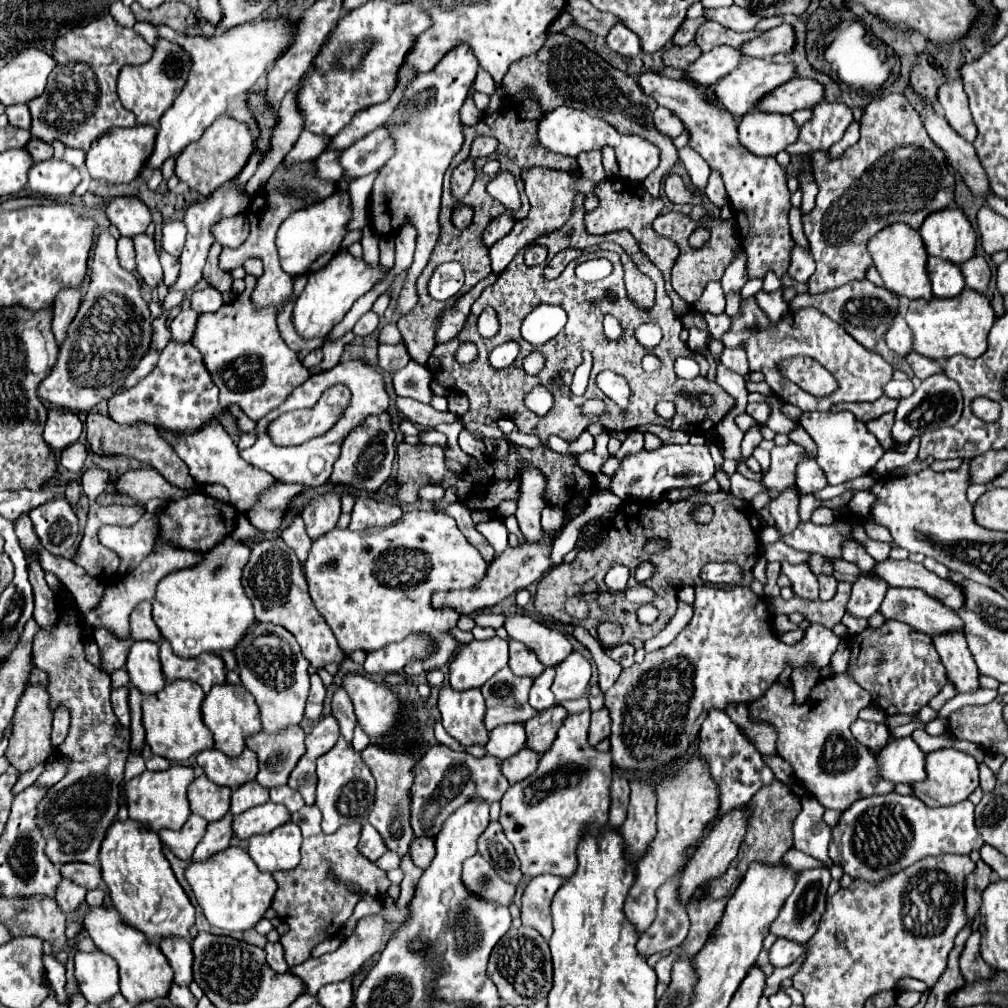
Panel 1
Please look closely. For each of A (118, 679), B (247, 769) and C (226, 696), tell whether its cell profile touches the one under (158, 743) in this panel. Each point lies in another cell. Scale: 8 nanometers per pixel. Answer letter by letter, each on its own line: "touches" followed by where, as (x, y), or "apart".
A: apart
B: touches (204, 749)
C: touches (204, 722)

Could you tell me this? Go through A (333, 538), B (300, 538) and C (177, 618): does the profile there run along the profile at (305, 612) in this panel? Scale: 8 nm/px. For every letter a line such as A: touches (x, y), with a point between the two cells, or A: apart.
A: touches (320, 614)
B: touches (291, 550)
C: touches (242, 584)

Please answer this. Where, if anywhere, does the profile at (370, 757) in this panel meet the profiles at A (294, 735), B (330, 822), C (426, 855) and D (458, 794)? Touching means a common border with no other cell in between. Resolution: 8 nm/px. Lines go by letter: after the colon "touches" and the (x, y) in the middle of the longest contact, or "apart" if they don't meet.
A: apart
B: touches (375, 782)
C: touches (409, 846)
D: touches (409, 798)

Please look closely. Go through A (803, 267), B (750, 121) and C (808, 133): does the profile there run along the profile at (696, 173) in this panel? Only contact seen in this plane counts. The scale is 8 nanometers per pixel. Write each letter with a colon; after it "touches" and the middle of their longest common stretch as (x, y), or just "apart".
A: apart
B: apart
C: apart

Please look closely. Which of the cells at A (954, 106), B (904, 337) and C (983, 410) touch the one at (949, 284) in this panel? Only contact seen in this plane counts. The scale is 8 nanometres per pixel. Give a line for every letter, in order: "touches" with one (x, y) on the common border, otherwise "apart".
A: apart
B: apart
C: apart

